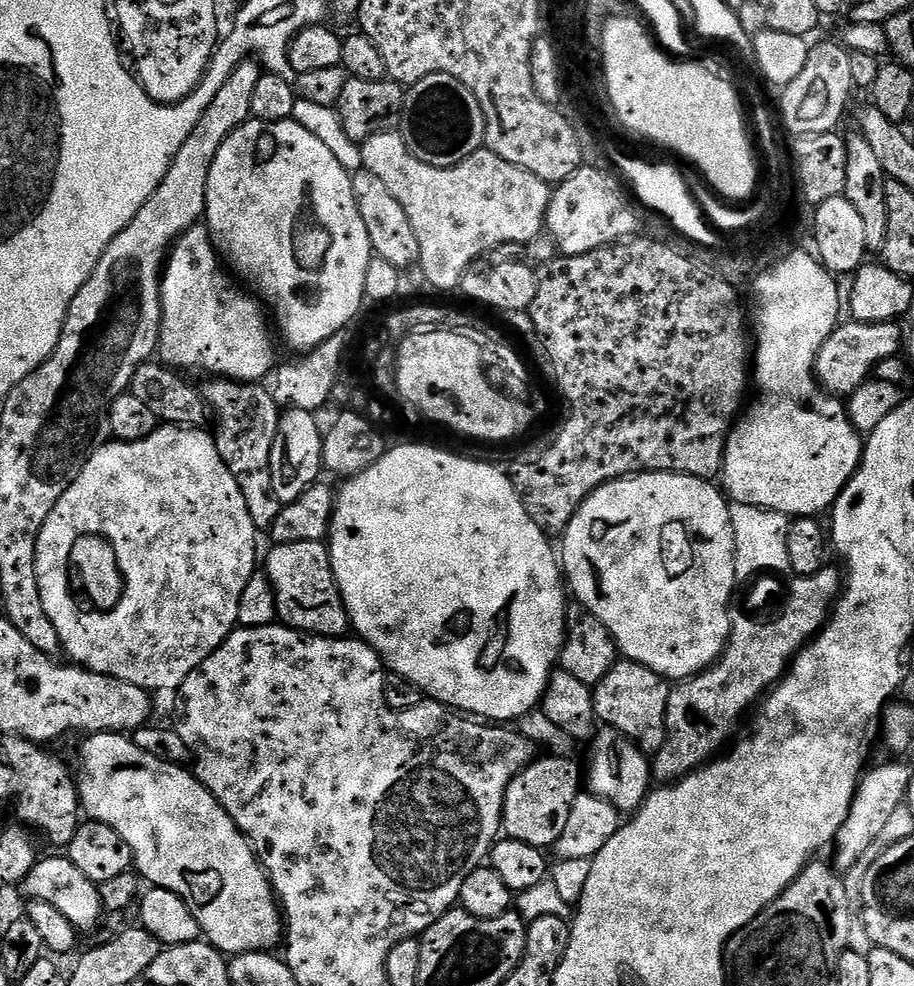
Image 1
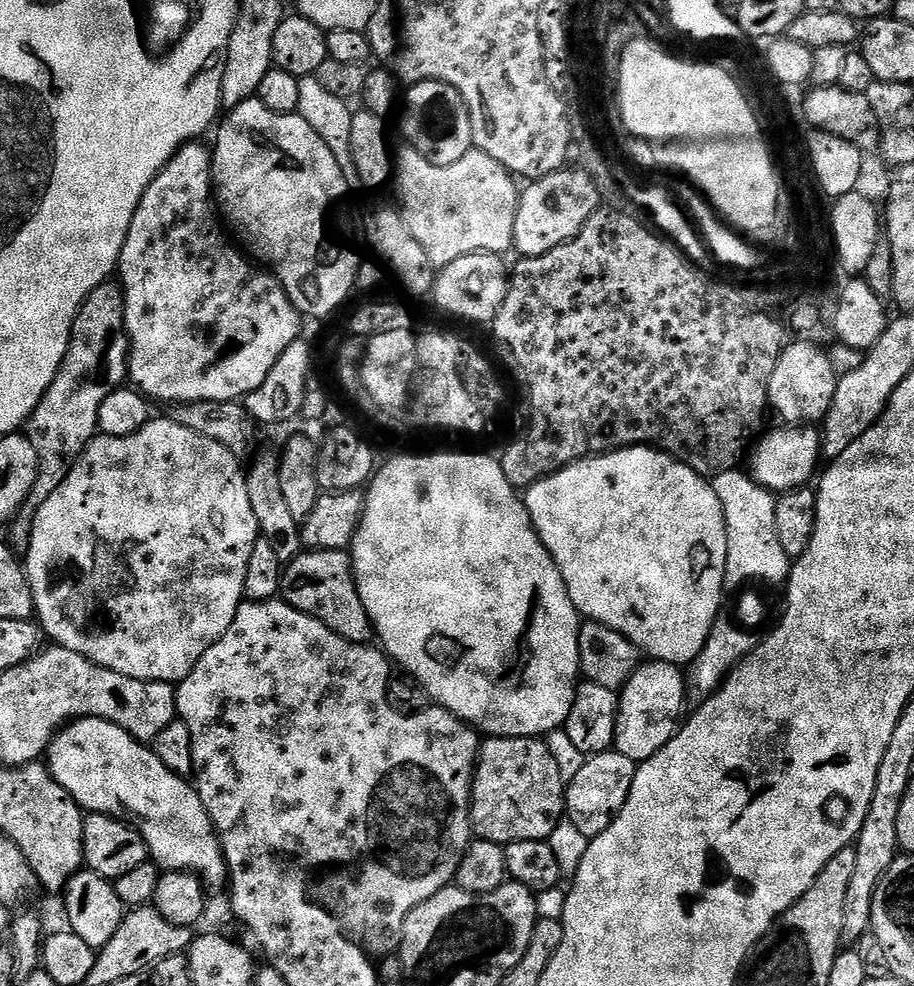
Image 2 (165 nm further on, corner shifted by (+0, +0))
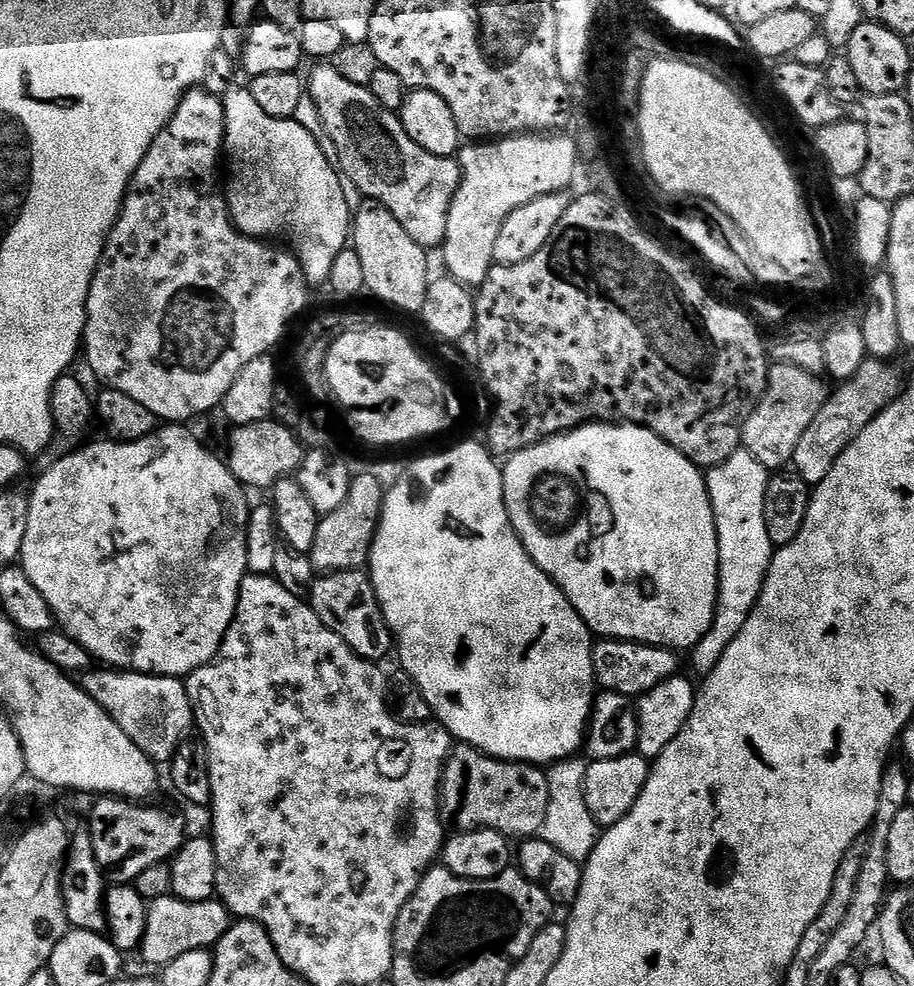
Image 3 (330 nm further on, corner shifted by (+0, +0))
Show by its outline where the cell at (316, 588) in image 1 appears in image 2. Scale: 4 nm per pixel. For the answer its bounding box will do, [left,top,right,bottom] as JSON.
[280,551,373,644]

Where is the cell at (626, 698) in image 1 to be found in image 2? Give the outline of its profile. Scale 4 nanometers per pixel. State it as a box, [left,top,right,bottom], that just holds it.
[615,658,686,762]

